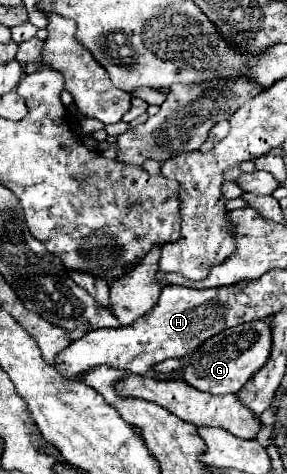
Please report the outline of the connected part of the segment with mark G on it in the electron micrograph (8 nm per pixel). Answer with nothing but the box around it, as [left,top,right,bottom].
[183,321,271,395]

